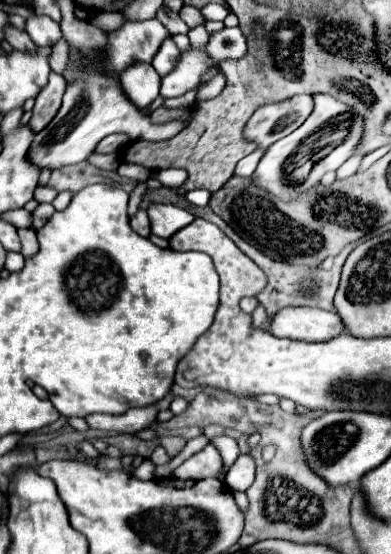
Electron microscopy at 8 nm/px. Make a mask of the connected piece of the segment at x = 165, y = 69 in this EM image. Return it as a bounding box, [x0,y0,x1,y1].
[153,38,179,78]

